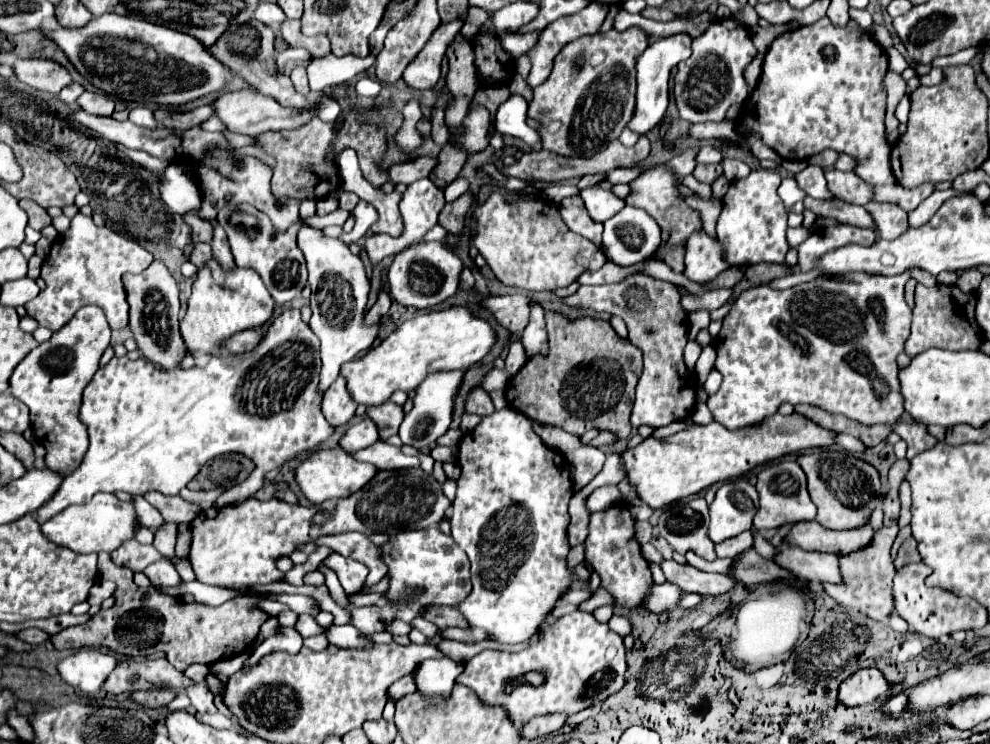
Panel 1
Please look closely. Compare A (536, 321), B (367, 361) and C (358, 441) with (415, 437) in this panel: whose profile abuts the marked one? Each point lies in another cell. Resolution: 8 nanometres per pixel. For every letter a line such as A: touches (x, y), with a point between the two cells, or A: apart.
A: apart
B: touches (437, 370)
C: apart

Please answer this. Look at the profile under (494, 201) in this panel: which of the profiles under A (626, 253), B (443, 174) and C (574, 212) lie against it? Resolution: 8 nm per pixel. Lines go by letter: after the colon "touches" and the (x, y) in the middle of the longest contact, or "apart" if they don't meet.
A: touches (604, 253)
B: apart
C: touches (573, 230)

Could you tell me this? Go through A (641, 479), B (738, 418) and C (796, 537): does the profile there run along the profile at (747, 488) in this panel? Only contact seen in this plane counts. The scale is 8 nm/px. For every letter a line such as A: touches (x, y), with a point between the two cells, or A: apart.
A: touches (734, 478)
B: apart
C: apart

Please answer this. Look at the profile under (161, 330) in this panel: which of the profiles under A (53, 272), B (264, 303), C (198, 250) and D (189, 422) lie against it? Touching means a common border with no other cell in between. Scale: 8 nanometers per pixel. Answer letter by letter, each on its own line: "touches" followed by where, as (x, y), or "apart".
A: touches (124, 289)
B: touches (182, 338)
C: apart
D: touches (158, 365)

